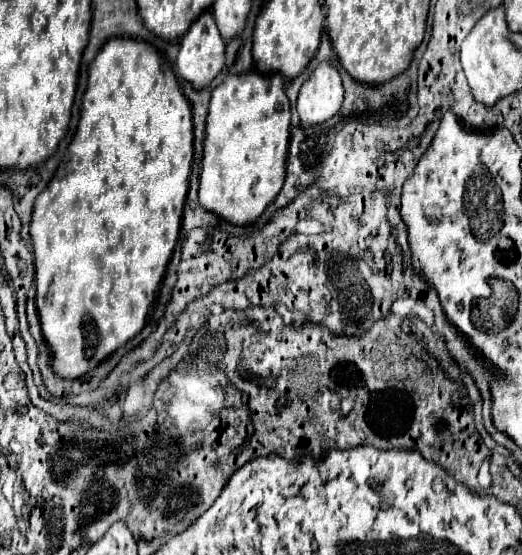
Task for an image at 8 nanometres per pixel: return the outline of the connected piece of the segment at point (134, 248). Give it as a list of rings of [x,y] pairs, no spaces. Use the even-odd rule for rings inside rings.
[[[115,36],[103,44],[99,54],[89,66],[89,80],[87,90],[81,100],[81,118],[77,124],[77,132],[73,142],[67,146],[63,162],[59,164],[51,184],[37,196],[33,206],[33,220],[31,220],[31,240],[33,240],[33,256],[35,256],[35,286],[37,286],[37,312],[41,320],[41,330],[45,336],[47,346],[53,352],[53,370],[61,378],[79,378],[93,370],[101,360],[113,354],[119,346],[129,342],[133,336],[141,332],[145,326],[145,318],[149,314],[151,304],[157,298],[159,284],[163,280],[167,262],[175,248],[181,230],[183,218],[183,204],[189,190],[189,172],[193,162],[193,122],[191,122],[191,104],[183,96],[183,90],[177,82],[175,72],[171,70],[169,62],[159,54],[157,48],[151,44],[125,36]]]

